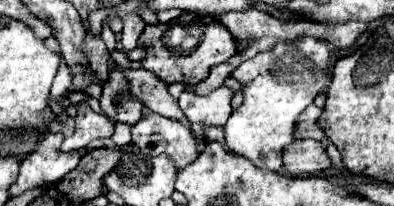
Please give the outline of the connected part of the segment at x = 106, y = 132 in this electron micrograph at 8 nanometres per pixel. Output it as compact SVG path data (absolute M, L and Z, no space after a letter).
M83 100L77 104L77 116L75 116L75 132L63 140L61 152L71 150L83 150L87 144L95 138L111 138L113 136L113 122L109 118L99 118L97 112L89 108L89 104Z

